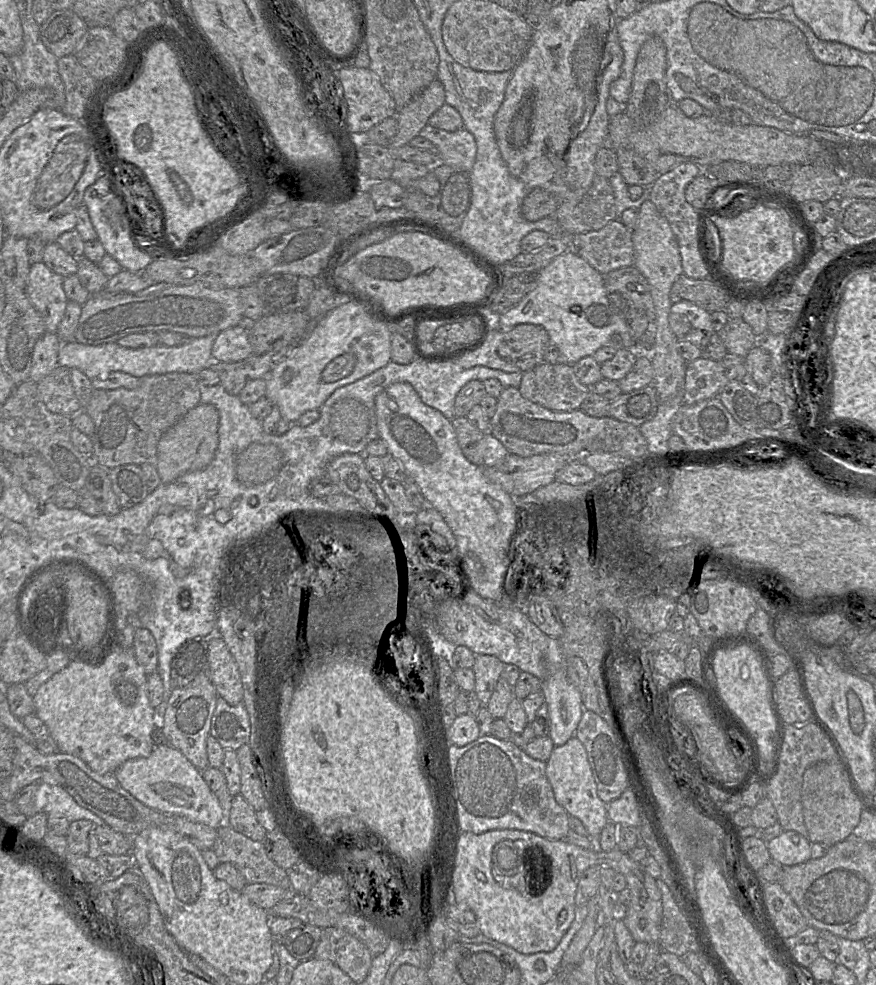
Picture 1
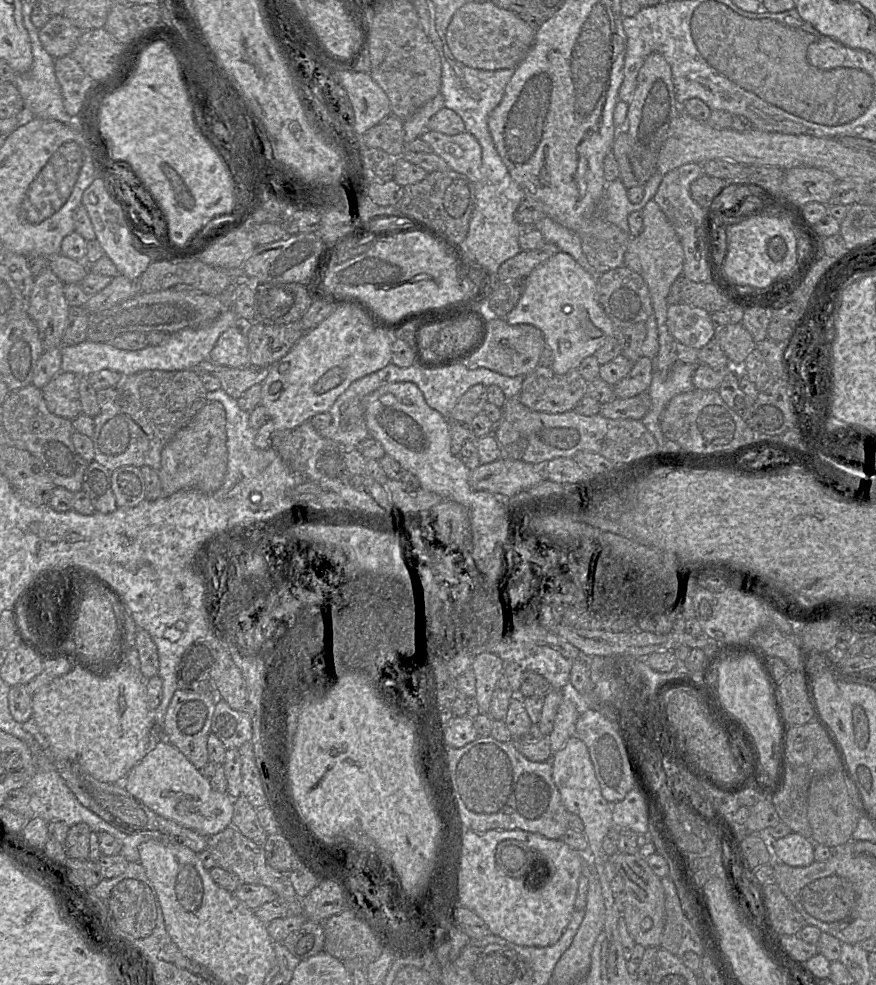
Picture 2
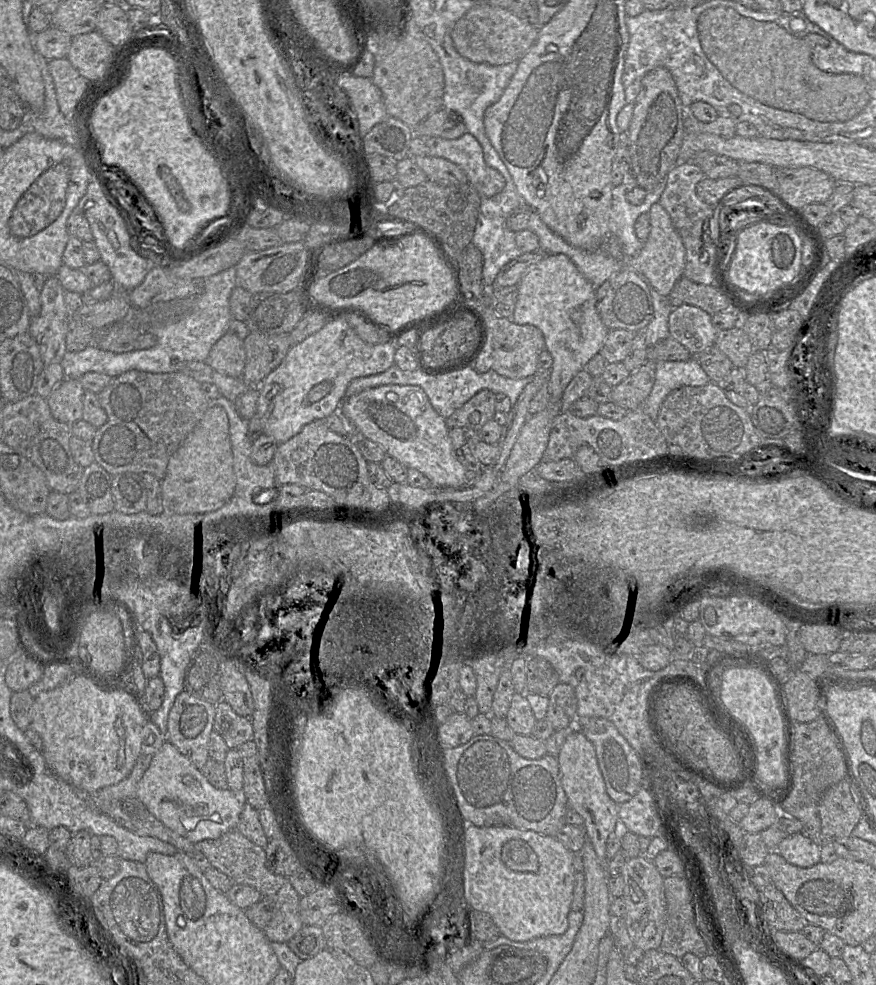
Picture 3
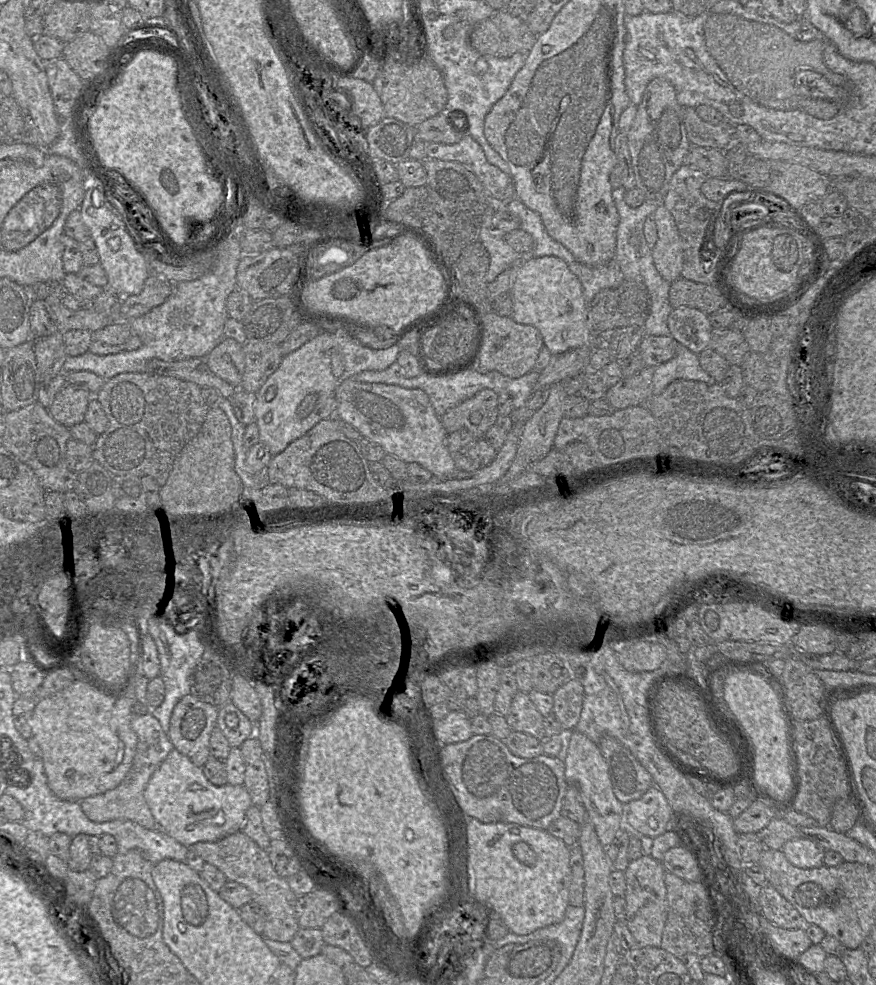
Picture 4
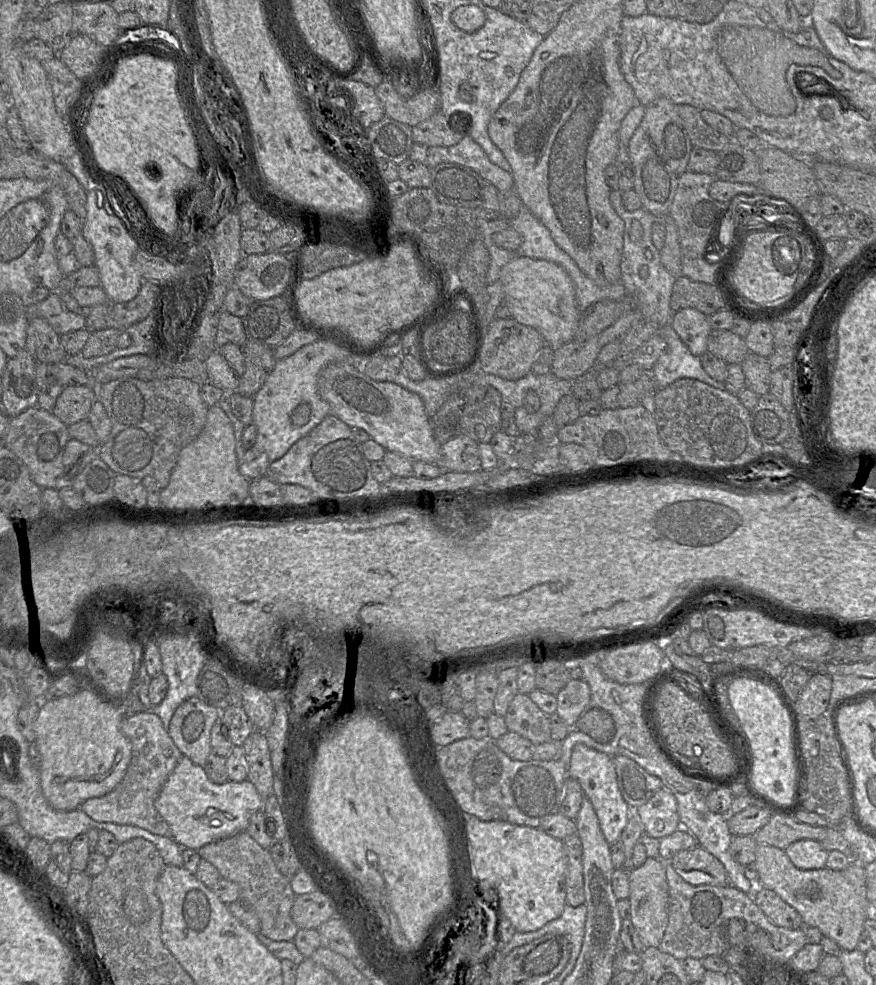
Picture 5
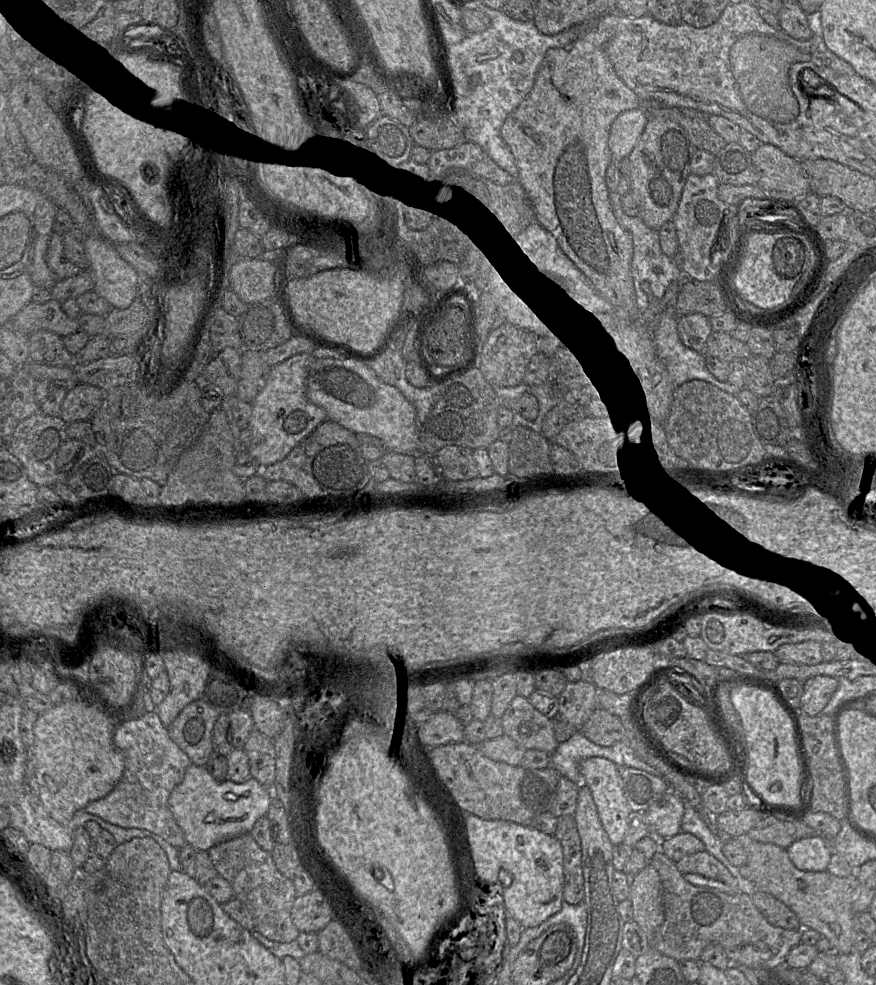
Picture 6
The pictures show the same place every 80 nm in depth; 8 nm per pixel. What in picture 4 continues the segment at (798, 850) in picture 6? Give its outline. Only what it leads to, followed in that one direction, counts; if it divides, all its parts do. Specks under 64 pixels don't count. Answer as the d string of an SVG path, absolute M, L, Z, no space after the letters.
M809 839L789 840L781 850L788 861L795 867L809 869L824 865L824 854L826 850Z

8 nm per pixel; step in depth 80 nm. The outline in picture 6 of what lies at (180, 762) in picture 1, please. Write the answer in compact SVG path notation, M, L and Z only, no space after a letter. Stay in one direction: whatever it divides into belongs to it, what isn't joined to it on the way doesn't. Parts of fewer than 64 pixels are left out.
M191 763L183 780L170 793L168 803L175 821L183 831L186 844L197 851L208 851L224 840L249 834L255 822L267 814L272 797L271 789L251 776L242 783L229 779L218 781L205 766Z

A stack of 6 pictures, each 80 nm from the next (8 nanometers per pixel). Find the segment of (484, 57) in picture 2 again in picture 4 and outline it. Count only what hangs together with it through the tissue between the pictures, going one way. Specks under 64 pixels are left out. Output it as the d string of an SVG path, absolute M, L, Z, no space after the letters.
M501 10L473 28L470 44L482 55L508 58L518 52L528 53L537 36L525 22Z

